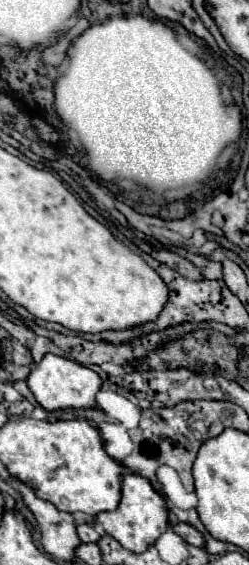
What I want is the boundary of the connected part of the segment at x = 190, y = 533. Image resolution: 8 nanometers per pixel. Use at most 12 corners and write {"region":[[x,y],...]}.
{"region":[[187,523],[173,525],[175,531],[195,547],[205,547],[205,537]]}

